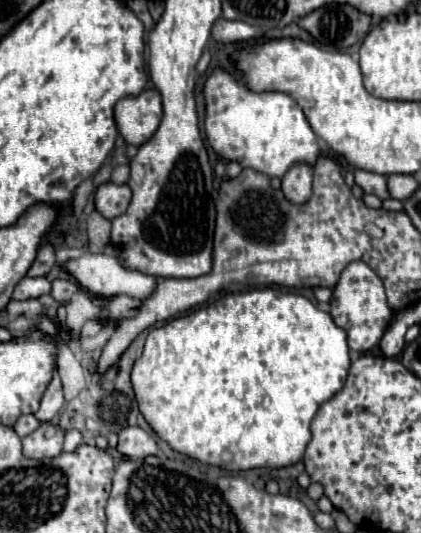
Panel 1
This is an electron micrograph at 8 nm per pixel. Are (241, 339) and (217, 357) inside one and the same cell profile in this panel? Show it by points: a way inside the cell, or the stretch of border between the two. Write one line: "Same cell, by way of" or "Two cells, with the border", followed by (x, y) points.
Same cell, by way of (220, 351)

